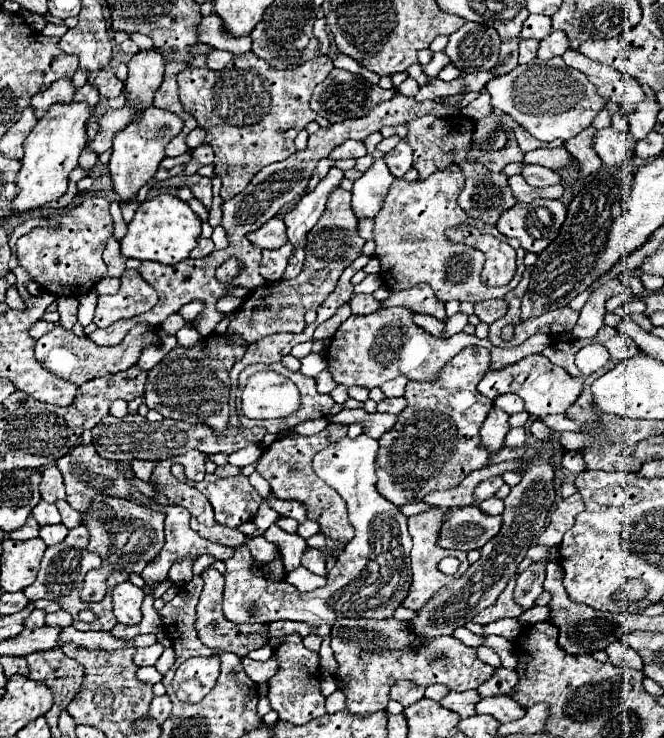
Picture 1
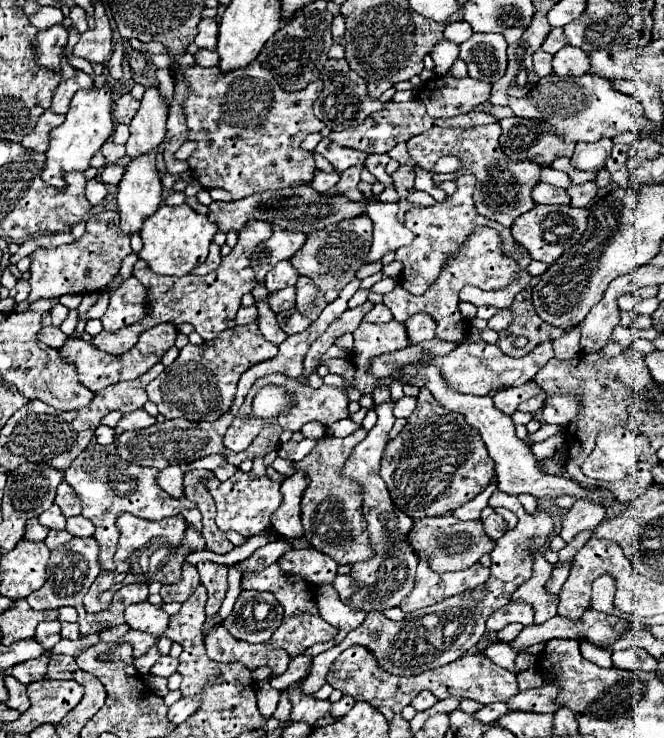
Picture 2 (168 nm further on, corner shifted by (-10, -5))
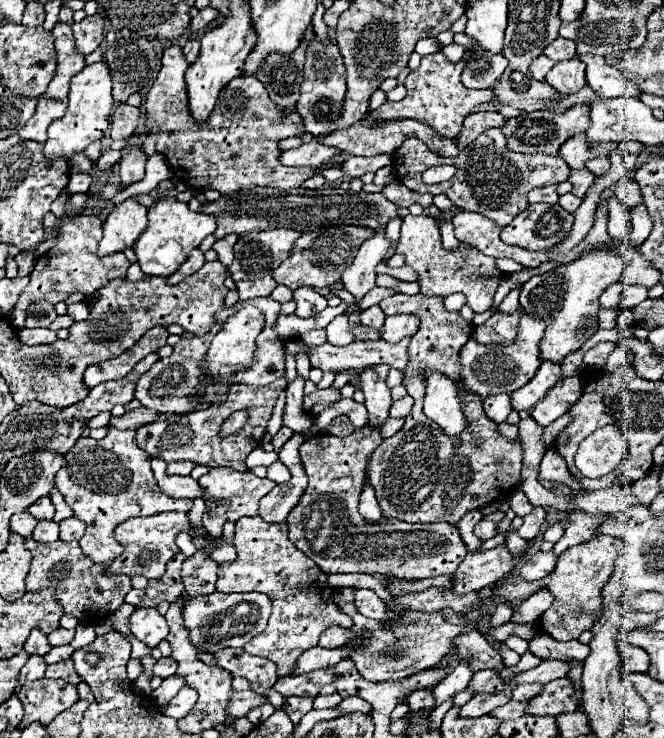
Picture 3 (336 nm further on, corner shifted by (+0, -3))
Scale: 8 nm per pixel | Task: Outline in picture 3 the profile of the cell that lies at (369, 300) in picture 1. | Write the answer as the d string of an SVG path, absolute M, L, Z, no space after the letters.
M378 305L368 307L366 311L360 313L360 323L368 325L368 327L374 327L374 329L380 329L384 325L384 319L386 319L386 315L380 311Z

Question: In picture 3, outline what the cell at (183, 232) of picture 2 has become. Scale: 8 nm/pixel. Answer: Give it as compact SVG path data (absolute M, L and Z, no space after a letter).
M174 197L158 199L152 207L148 207L148 227L134 243L134 253L138 257L138 263L146 275L160 275L168 277L188 259L190 251L198 247L204 237L214 233L216 219L214 215L206 213L194 213L188 209L186 203L176 201Z

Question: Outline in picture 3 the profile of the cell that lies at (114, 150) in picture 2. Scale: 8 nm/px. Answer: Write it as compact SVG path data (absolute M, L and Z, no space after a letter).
M106 149L106 151L102 153L102 157L98 159L96 165L98 165L102 171L106 171L106 169L112 169L112 167L118 163L118 159L120 159L120 153L118 153L118 151Z

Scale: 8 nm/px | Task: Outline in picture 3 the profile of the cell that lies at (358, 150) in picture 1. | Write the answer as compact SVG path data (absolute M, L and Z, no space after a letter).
M312 139L310 143L302 143L298 149L290 149L282 153L282 163L292 165L292 167L324 167L326 163L334 163L336 167L344 161L344 153L338 151L336 147L326 147Z

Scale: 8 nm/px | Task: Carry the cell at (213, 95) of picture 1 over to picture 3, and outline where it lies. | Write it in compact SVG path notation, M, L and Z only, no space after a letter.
M178 45L166 47L162 55L162 69L150 87L146 95L146 111L148 111L148 125L146 131L152 127L158 129L158 141L156 149L162 153L172 167L174 175L192 191L206 191L206 189L216 189L220 193L232 193L240 189L248 189L254 185L266 185L266 187L278 187L278 189L292 189L300 187L304 179L312 177L316 171L312 167L286 167L280 163L280 147L278 143L286 137L292 135L304 135L304 121L298 115L296 109L286 109L280 111L276 103L268 97L266 87L254 77L254 75L238 75L232 79L222 91L220 97L214 105L214 111L210 113L208 121L198 123L194 121L190 107L188 107L188 95L186 95L186 81L184 73L190 67L190 63L184 59L184 53Z

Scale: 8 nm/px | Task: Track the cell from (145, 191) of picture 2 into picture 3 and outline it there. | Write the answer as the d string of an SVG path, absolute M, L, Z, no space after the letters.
M134 197L114 205L104 221L104 237L100 239L98 253L106 255L132 247L138 235L146 229L146 223L146 207Z

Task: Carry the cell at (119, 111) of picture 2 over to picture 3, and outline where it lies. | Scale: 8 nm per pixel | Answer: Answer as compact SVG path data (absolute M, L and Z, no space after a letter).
M116 103L110 115L110 137L112 139L128 139L138 131L140 111L128 103Z

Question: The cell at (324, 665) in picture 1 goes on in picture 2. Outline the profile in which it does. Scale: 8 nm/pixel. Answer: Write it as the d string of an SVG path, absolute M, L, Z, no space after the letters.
M322 585L320 587L318 607L320 607L322 619L328 621L330 625L334 625L336 629L340 629L338 635L336 635L338 643L348 635L350 629L356 629L366 619L366 611L352 609L352 607L344 605L332 585Z

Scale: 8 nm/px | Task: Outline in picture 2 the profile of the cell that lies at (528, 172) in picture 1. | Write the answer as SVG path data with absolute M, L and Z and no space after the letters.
M584 183L584 185L572 185L570 189L570 197L572 197L572 207L586 207L598 193L596 183Z

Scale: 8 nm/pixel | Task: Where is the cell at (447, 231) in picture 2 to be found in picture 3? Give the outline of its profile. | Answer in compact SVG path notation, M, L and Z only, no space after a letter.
M452 205L450 209L440 211L440 217L430 217L430 215L404 217L396 253L404 255L406 265L410 265L418 273L418 285L420 285L422 295L448 297L452 293L464 293L468 299L466 305L474 313L482 313L482 311L490 309L494 293L496 293L498 285L506 279L506 273L502 273L496 267L496 259L482 255L470 243L460 243L456 249L444 249L442 239L440 239L440 223L452 221L456 213L458 213L458 207Z

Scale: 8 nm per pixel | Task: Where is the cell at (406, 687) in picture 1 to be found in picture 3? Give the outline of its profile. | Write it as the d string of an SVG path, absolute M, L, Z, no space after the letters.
M414 691L408 695L408 705L410 705L410 711L418 711L422 707L432 707L434 699L430 691Z

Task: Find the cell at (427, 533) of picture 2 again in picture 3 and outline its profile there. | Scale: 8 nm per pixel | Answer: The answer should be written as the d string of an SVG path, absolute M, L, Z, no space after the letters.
M368 425L356 429L348 437L334 437L330 433L318 433L306 439L300 447L300 459L310 479L298 505L290 511L288 537L290 541L308 555L324 573L384 573L400 579L426 579L438 575L454 575L460 561L466 557L468 547L460 537L456 525L450 523L404 523L398 519L384 519L380 523L366 523L358 513L358 495L366 481L366 467L370 453L380 443L380 431Z

